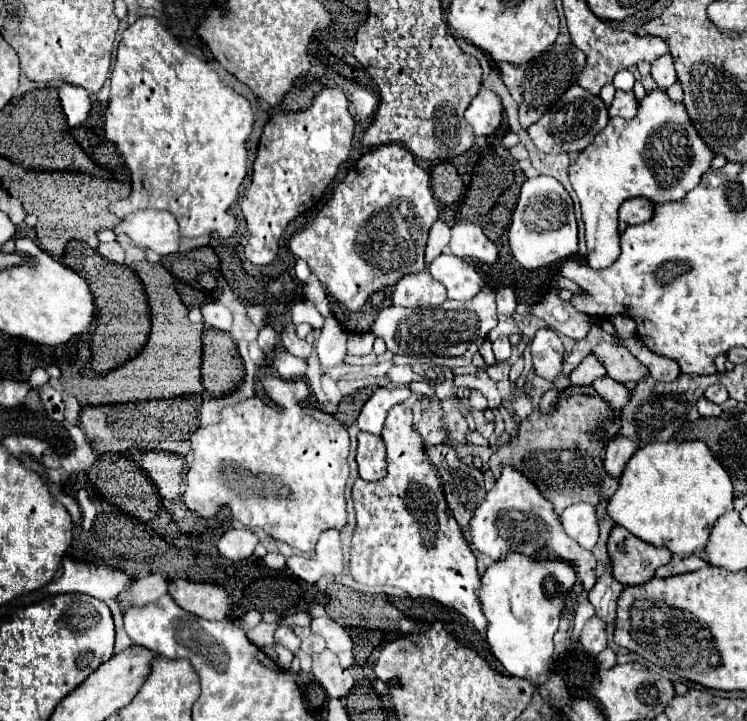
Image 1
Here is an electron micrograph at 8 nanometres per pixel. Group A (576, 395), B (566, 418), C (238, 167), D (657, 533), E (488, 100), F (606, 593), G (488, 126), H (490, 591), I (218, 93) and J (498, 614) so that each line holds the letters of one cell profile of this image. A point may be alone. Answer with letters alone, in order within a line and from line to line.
A B
C I
D
E G
F
H J

